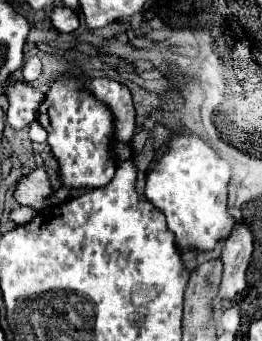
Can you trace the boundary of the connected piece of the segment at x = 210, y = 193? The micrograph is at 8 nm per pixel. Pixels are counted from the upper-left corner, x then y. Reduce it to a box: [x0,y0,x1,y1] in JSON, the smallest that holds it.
[145,136,235,252]

